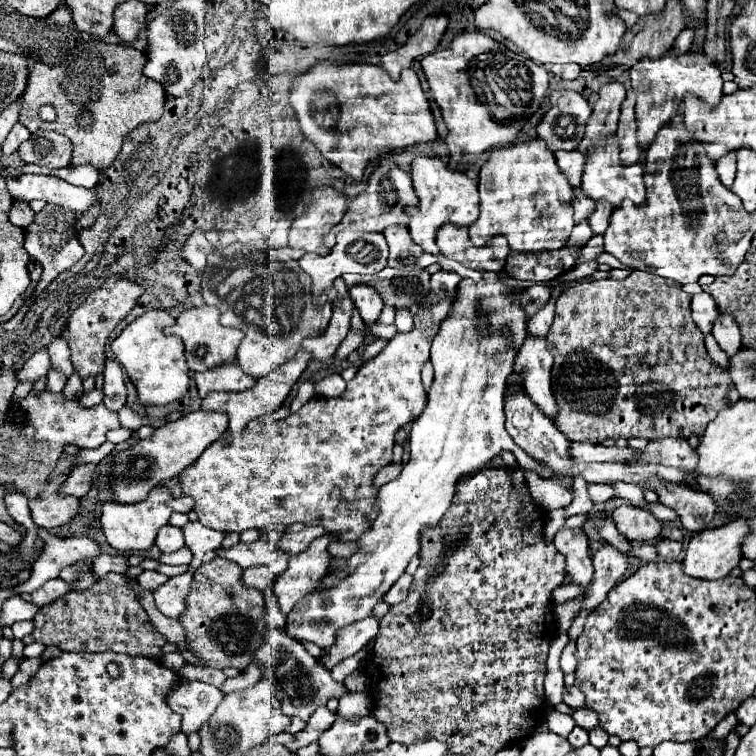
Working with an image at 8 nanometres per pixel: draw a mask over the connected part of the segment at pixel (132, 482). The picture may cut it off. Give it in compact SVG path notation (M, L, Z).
M201 409L173 423L161 425L149 439L143 439L137 445L115 455L109 499L115 499L119 503L137 503L139 499L145 499L145 495L153 487L161 485L167 479L173 479L185 467L191 467L201 457L201 453L227 431L227 425L229 417L225 413L209 413Z

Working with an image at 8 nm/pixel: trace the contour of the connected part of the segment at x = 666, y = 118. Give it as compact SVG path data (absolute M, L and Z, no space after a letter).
M667 51L659 59L641 59L629 69L631 85L635 91L635 115L637 115L637 137L639 145L647 149L651 141L655 139L657 131L671 123L671 119L677 115L679 105L683 101L685 93L695 93L699 99L703 99L709 105L717 105L723 97L723 79L721 69L715 59L709 59L705 55L705 61L701 63L683 63L683 57L677 53Z

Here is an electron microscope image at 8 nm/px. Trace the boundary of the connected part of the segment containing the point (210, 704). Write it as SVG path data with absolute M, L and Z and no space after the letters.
M181 681L167 695L169 707L183 715L183 733L199 731L199 727L209 721L221 699L223 693L215 685L201 681Z

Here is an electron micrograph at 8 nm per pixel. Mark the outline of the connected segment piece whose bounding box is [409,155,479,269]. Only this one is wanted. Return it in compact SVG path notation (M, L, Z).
M419 155L411 161L411 179L413 179L413 191L419 199L419 205L413 209L413 217L409 221L409 231L413 241L419 243L425 251L435 253L437 261L441 263L441 269L459 267L455 261L439 257L437 245L435 245L435 233L441 225L453 223L457 227L467 227L479 217L477 181L469 179L467 173L463 171L449 169L439 157L429 157L429 155Z

